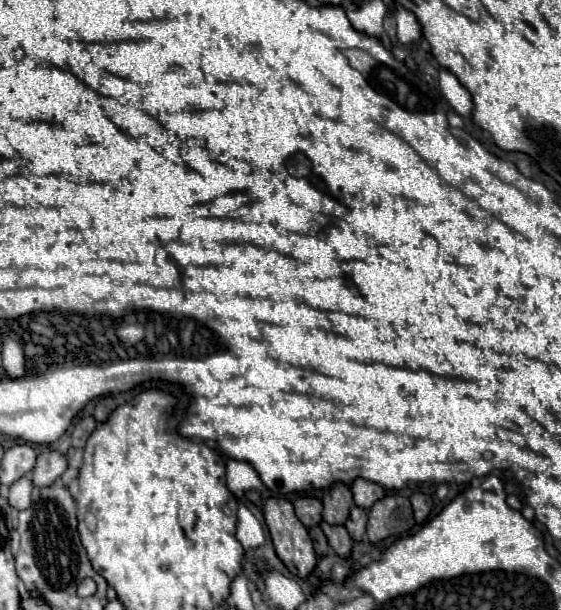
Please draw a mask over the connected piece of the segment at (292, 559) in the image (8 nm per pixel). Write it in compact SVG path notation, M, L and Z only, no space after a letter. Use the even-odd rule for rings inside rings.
M270 497L262 511L278 557L294 575L306 577L316 565L316 553L308 529L296 519L294 505L284 497Z

